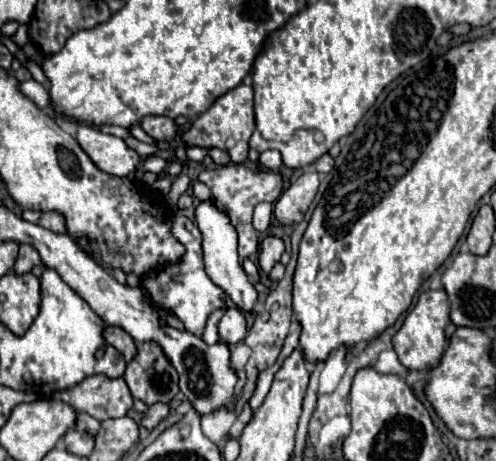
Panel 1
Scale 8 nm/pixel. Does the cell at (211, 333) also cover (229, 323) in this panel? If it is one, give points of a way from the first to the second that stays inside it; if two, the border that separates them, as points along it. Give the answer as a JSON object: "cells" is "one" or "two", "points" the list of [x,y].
{"cells":"two","points":[[220,341],[220,337],[218,336],[218,322],[220,321],[220,318],[222,318],[225,309]]}

